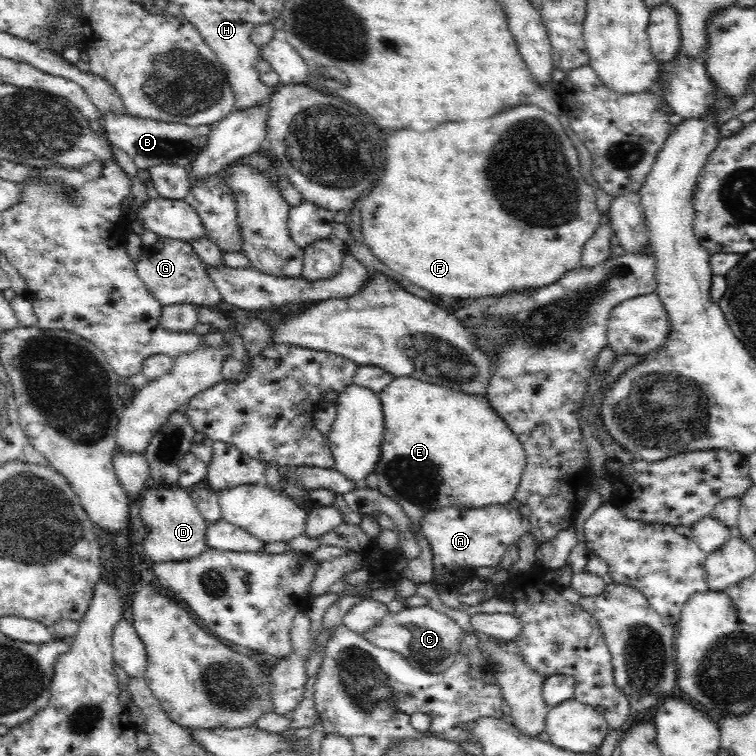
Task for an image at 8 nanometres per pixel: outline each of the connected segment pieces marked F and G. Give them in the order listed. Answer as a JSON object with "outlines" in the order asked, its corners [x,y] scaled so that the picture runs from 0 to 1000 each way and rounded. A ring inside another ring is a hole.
{"outlines":[[[[688,138],[683,143],[651,153],[651,159],[646,156],[630,161],[627,169],[608,169],[606,161],[590,161],[587,167],[577,167],[571,175],[545,175],[532,169],[513,177],[508,188],[511,188],[508,233],[501,235],[500,243],[478,263],[478,320],[483,321],[492,336],[508,347],[516,357],[534,365],[548,378],[556,378],[577,392],[598,392],[598,394],[638,394],[659,389],[664,392],[680,384],[706,382],[735,374],[746,361],[766,352],[772,320],[786,310],[795,282],[788,274],[790,251],[783,249],[767,229],[762,196],[734,151],[728,151],[708,138]]],[[[209,313],[202,325],[189,328],[185,343],[179,347],[179,354],[196,388],[201,389],[214,406],[235,402],[274,406],[292,399],[291,389],[276,370],[266,341],[254,332],[246,319]]]]}

